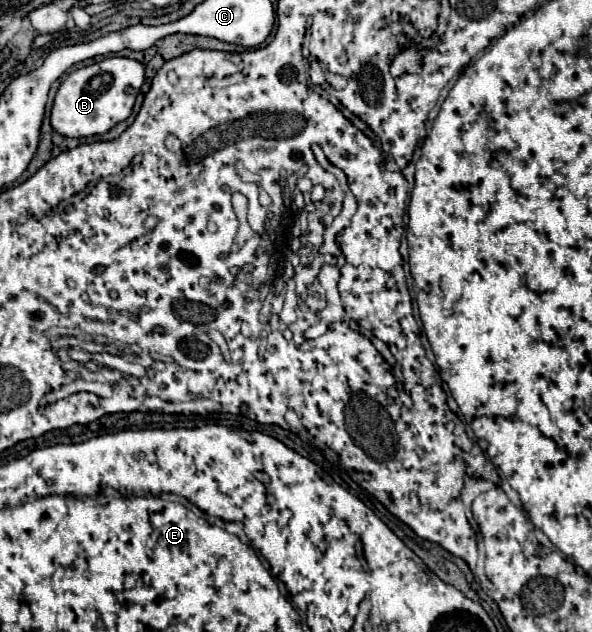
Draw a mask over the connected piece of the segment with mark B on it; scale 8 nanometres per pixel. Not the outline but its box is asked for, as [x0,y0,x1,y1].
[51,57,145,137]

